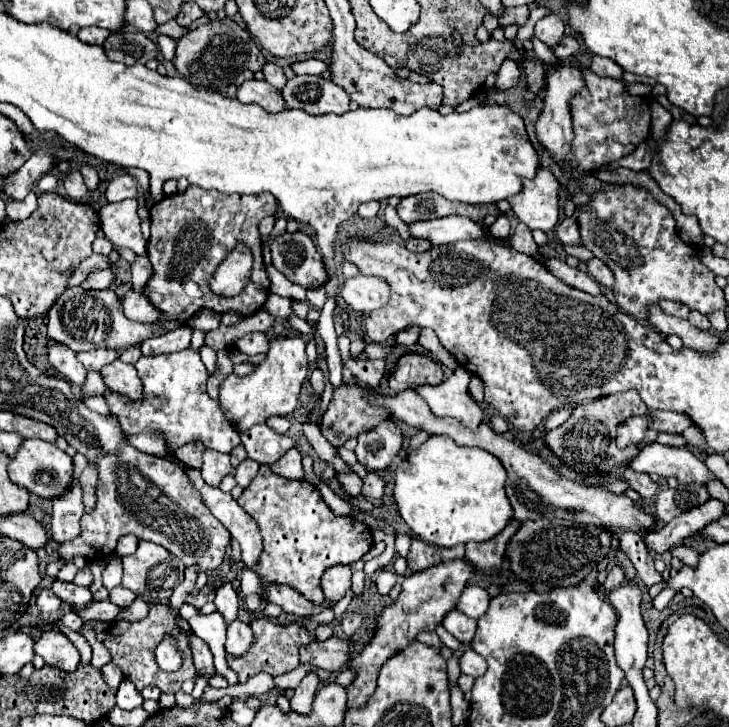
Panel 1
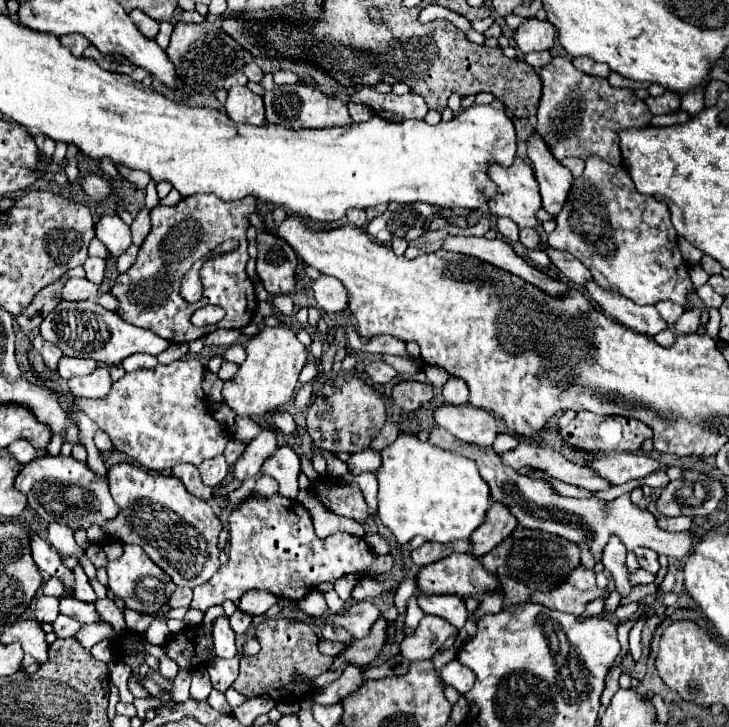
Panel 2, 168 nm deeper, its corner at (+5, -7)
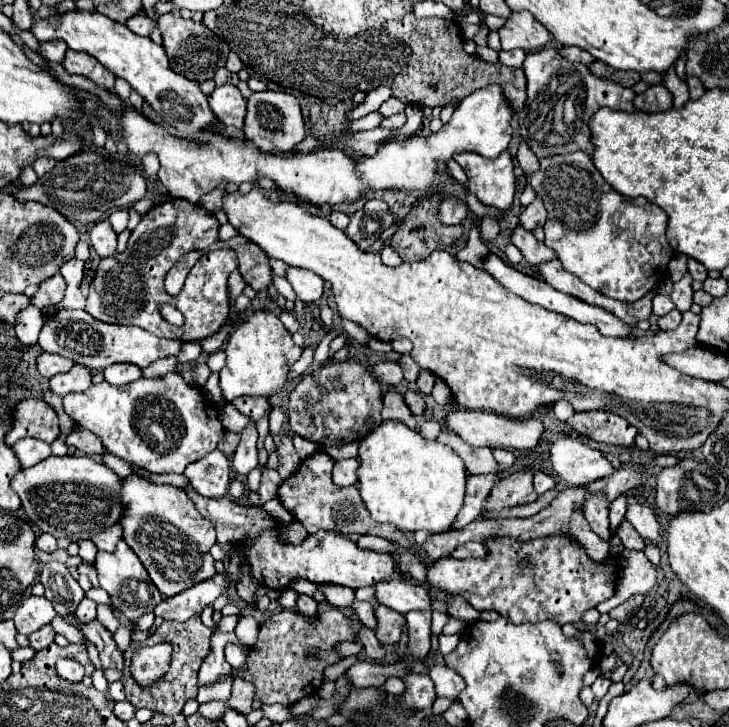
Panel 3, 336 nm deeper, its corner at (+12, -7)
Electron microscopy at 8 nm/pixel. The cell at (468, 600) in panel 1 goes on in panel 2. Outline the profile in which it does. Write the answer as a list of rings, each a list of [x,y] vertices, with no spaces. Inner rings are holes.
[[[417,595],[417,599],[419,599],[419,607],[425,613],[443,617],[445,621],[449,621],[457,629],[461,629],[469,617],[465,601],[459,595],[433,595],[433,597]]]

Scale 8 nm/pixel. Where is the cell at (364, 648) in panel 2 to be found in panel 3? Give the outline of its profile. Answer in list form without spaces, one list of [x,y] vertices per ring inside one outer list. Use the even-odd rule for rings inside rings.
[[[376,607],[376,619],[378,619],[378,629],[376,629],[378,641],[382,645],[394,645],[402,635],[402,627],[406,625],[404,615],[390,611],[388,607]]]

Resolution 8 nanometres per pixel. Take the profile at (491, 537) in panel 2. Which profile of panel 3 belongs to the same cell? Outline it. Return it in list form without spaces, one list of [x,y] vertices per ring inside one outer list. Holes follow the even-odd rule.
[[[514,471],[504,475],[490,491],[486,499],[486,511],[534,503],[540,495],[532,487],[532,471]]]

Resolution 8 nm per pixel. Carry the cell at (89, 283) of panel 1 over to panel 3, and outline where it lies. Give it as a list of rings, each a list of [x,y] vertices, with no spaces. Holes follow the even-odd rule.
[[[56,273],[54,277],[42,281],[38,285],[38,291],[30,297],[30,303],[38,309],[42,307],[50,307],[50,305],[56,305],[58,301],[62,301],[64,297],[64,291],[66,291],[66,283],[62,279],[60,273]]]

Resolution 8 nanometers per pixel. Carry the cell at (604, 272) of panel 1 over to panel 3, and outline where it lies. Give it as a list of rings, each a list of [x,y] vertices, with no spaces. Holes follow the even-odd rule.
[[[520,225],[512,231],[512,245],[516,245],[520,249],[520,253],[524,255],[524,259],[530,265],[540,265],[540,263],[556,259],[556,255],[554,255],[552,249],[548,249],[542,241],[538,241],[532,233],[528,233]]]

